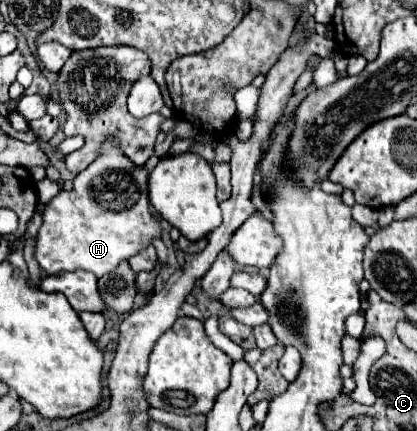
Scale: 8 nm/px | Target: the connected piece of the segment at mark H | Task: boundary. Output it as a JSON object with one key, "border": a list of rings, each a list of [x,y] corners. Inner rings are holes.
{"border":[[[106,142],[102,146],[100,158],[96,158],[86,170],[82,170],[76,176],[74,188],[70,192],[62,190],[58,196],[54,196],[42,214],[42,226],[36,236],[36,248],[34,258],[38,260],[42,268],[42,276],[52,276],[60,272],[72,272],[72,270],[86,270],[102,278],[104,274],[116,270],[120,260],[128,260],[134,252],[144,250],[148,244],[152,244],[154,236],[160,236],[162,228],[160,222],[150,212],[148,202],[148,172],[158,164],[158,156],[154,154],[146,166],[134,166],[120,150],[114,146],[114,142]]]}

